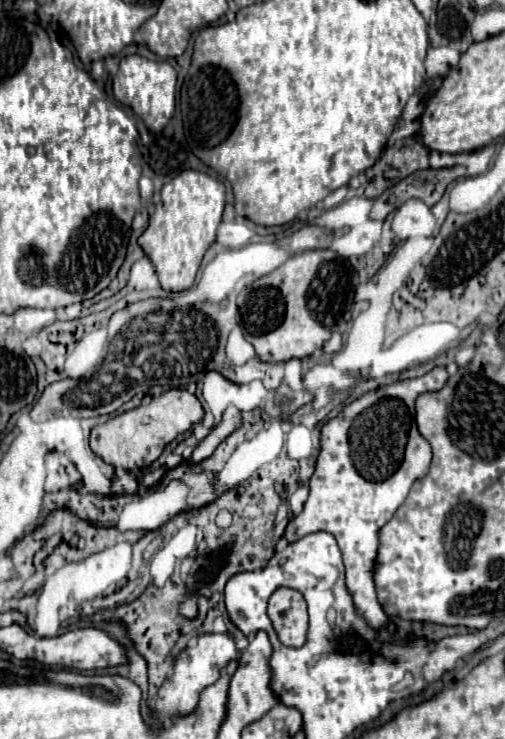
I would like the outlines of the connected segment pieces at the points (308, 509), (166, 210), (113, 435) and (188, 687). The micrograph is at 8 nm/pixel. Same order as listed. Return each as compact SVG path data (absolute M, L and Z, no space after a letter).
M443 366L421 378L381 386L353 400L343 412L321 428L321 452L311 476L311 492L305 508L287 528L287 542L295 542L311 532L329 532L337 538L347 570L347 588L359 614L379 630L387 616L375 594L375 560L379 550L379 530L391 520L407 498L411 484L429 470L431 448L417 432L415 398L423 392L441 390L449 374Z
M183 170L179 176L175 176L169 184L163 186L161 202L155 206L155 214L151 216L147 230L141 234L139 244L145 250L145 254L153 260L159 282L165 290L179 292L179 290L189 288L195 282L195 274L199 270L201 258L203 258L205 250L215 242L215 232L221 222L223 208L225 208L225 184L205 172Z
M167 390L157 398L151 398L149 404L141 404L139 408L127 410L115 418L109 418L105 424L97 424L91 430L91 450L103 458L107 464L115 468L129 470L129 460L133 466L149 466L157 460L177 434L189 430L195 422L203 418L203 408L197 396L189 394L187 390Z
M201 634L197 638L195 646L189 646L179 652L175 658L173 666L173 676L165 680L165 684L159 688L159 698L157 698L157 712L163 716L183 716L195 710L199 692L213 684L219 678L219 670L229 662L237 658L237 648L231 638L231 634Z

